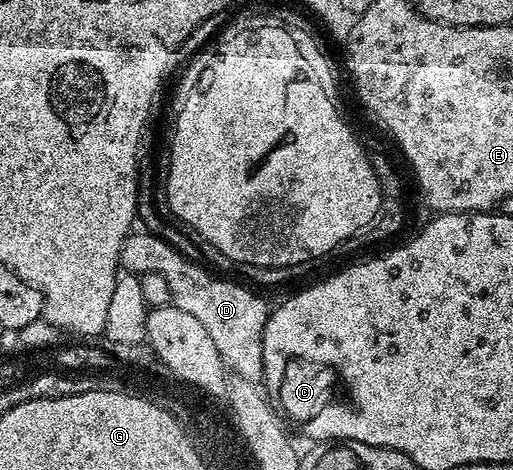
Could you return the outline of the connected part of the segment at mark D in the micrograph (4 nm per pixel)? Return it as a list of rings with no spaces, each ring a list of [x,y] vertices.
[[[146,230],[132,231],[123,244],[119,255],[122,267],[131,274],[156,272],[169,282],[171,303],[186,310],[205,326],[213,346],[217,346],[224,365],[236,371],[235,374],[245,380],[256,382],[263,380],[263,335],[269,315],[269,307],[255,292],[242,288],[239,284],[230,284],[227,280],[218,280],[218,275],[210,276],[206,267],[182,256],[172,244],[157,238],[154,232]]]

